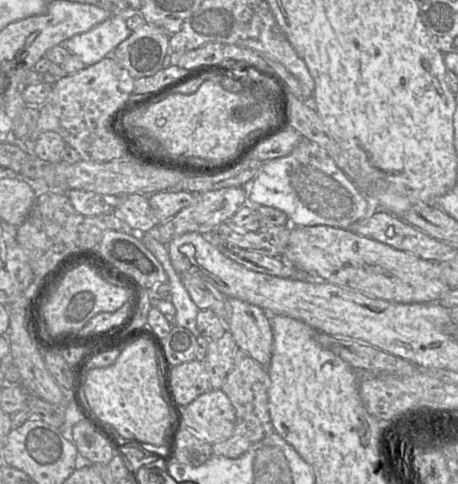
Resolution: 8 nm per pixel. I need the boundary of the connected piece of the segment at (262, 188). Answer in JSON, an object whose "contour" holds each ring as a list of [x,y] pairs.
{"contour":[[[303,139],[289,155],[263,162],[253,179],[249,200],[254,204],[281,210],[292,226],[325,225],[349,229],[353,223],[373,213],[372,201],[355,187],[324,149],[308,139]]]}

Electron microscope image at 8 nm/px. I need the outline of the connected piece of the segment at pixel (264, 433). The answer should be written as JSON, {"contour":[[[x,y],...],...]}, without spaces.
{"contour":[[[238,348],[233,367],[221,388],[235,409],[236,426],[229,439],[211,444],[213,456],[239,458],[253,445],[275,432],[269,412],[269,388],[270,378],[267,367],[263,367],[245,351]]]}

